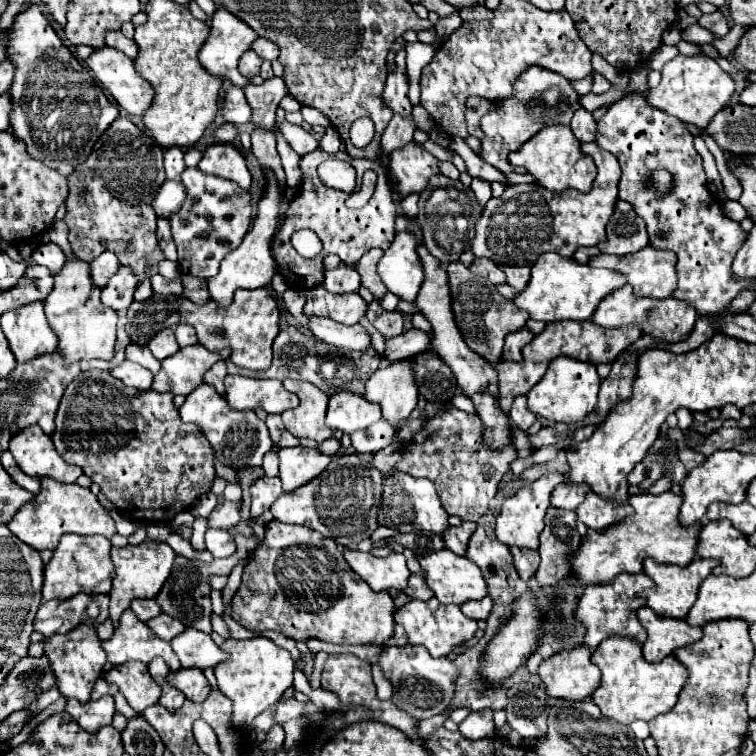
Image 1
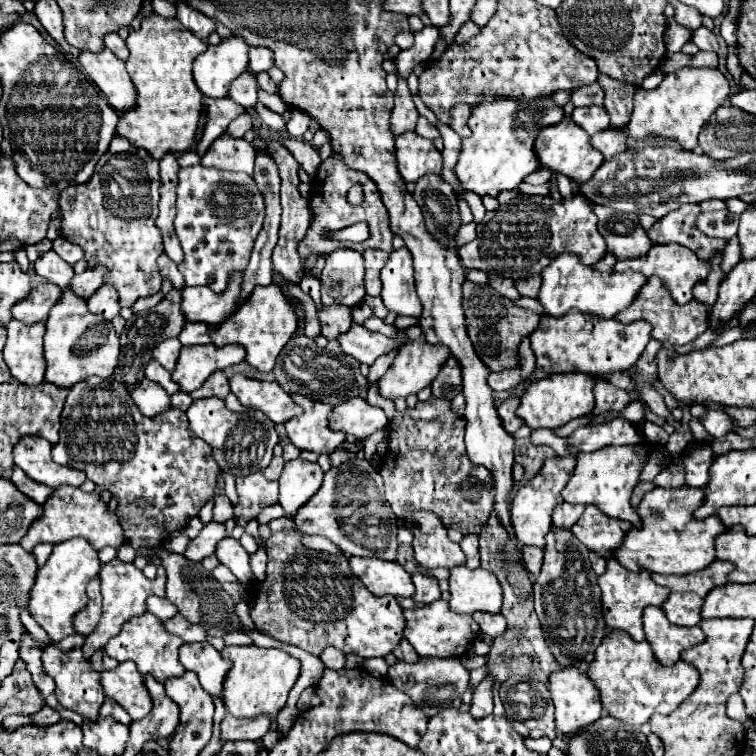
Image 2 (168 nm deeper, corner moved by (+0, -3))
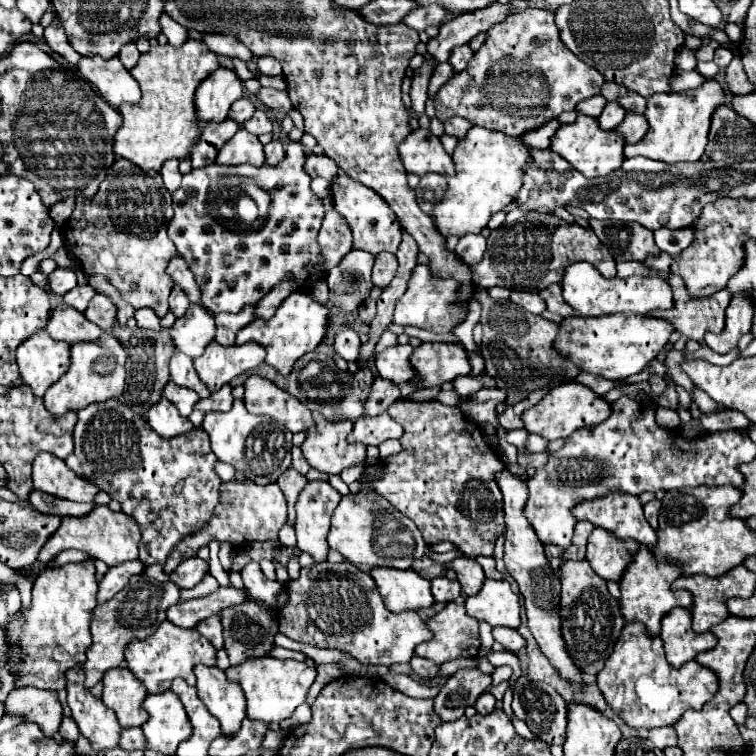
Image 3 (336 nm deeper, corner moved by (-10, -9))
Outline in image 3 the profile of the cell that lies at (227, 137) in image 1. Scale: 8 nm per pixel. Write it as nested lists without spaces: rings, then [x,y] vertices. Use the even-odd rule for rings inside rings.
[[[257,107],[257,111],[253,113],[253,117],[251,117],[249,121],[245,121],[243,127],[245,127],[249,133],[253,133],[253,135],[271,133],[271,131],[273,131],[273,121],[271,121],[271,115],[269,115],[265,109]]]

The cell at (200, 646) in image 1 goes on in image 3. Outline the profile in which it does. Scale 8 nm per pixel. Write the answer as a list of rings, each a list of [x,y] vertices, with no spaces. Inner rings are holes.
[[[197,665],[197,693],[207,711],[211,711],[219,723],[225,737],[235,735],[245,719],[245,695],[237,683],[227,681],[225,673],[217,667]]]

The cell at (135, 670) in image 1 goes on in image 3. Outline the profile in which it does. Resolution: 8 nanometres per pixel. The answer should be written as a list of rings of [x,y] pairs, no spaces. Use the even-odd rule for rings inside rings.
[[[109,669],[103,675],[103,697],[101,701],[115,711],[121,727],[141,727],[147,721],[143,701],[147,697],[145,687],[135,679],[129,669]]]

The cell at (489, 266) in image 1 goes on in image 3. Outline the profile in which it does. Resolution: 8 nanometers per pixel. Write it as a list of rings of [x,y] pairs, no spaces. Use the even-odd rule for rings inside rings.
[[[515,291],[511,293],[511,301],[515,305],[521,305],[523,309],[527,309],[529,313],[543,313],[545,311],[545,305],[543,305],[543,299],[537,295],[537,293],[523,293],[523,291]]]

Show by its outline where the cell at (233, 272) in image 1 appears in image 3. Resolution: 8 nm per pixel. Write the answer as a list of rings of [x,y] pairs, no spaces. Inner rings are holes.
[[[193,305],[185,317],[177,319],[171,327],[171,341],[177,351],[187,357],[203,355],[205,347],[215,339],[215,321],[205,307]]]

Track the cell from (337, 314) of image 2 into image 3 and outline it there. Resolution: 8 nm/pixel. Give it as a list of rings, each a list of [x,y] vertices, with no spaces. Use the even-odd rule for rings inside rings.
[[[345,327],[337,337],[335,337],[335,351],[339,357],[343,357],[345,361],[357,361],[359,357],[359,347],[361,347],[361,341],[359,341],[359,335]]]

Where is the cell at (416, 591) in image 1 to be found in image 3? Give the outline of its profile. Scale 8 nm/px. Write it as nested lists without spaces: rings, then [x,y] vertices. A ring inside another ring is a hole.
[[[435,577],[431,581],[433,585],[433,597],[437,603],[449,603],[455,601],[461,595],[461,585],[459,581],[447,579],[447,577]]]

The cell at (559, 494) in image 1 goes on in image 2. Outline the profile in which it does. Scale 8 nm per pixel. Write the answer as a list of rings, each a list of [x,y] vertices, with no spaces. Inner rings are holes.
[[[559,503],[553,509],[553,525],[569,529],[583,515],[583,509],[585,507],[577,507],[577,505],[571,505],[571,503]]]

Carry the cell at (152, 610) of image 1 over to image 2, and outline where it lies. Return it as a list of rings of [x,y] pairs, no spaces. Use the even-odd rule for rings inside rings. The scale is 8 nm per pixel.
[[[149,597],[147,599],[147,611],[153,613],[161,621],[171,619],[173,615],[177,615],[177,607],[173,603],[169,603],[167,599],[163,599],[163,597]]]

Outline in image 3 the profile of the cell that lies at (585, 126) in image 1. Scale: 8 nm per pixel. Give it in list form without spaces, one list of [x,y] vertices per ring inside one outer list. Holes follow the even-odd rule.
[[[609,101],[607,105],[605,105],[605,109],[603,109],[603,113],[601,113],[601,117],[597,119],[599,121],[599,125],[601,125],[601,129],[605,129],[605,131],[611,131],[611,129],[615,129],[621,121],[623,121],[623,117],[625,117],[625,109],[619,105],[619,103],[615,103],[615,101]]]

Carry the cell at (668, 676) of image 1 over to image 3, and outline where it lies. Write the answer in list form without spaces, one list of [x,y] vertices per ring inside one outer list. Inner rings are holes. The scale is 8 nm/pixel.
[[[627,623],[621,631],[619,641],[615,643],[611,657],[605,661],[605,667],[597,673],[597,685],[599,685],[601,693],[605,695],[613,713],[617,713],[629,727],[655,729],[655,727],[665,727],[665,725],[677,723],[683,717],[683,713],[689,709],[701,709],[701,705],[705,705],[715,695],[715,691],[719,687],[719,679],[709,667],[703,667],[697,661],[689,661],[689,663],[681,665],[679,669],[671,667],[665,659],[661,637],[649,635],[645,625]]]

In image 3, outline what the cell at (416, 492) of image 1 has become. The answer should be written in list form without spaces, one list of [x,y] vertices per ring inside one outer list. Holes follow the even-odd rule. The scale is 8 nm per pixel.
[[[457,557],[453,563],[449,563],[449,567],[457,573],[457,579],[459,579],[459,583],[463,587],[463,593],[467,597],[479,593],[479,589],[483,587],[483,581],[485,581],[485,573],[475,559]]]

